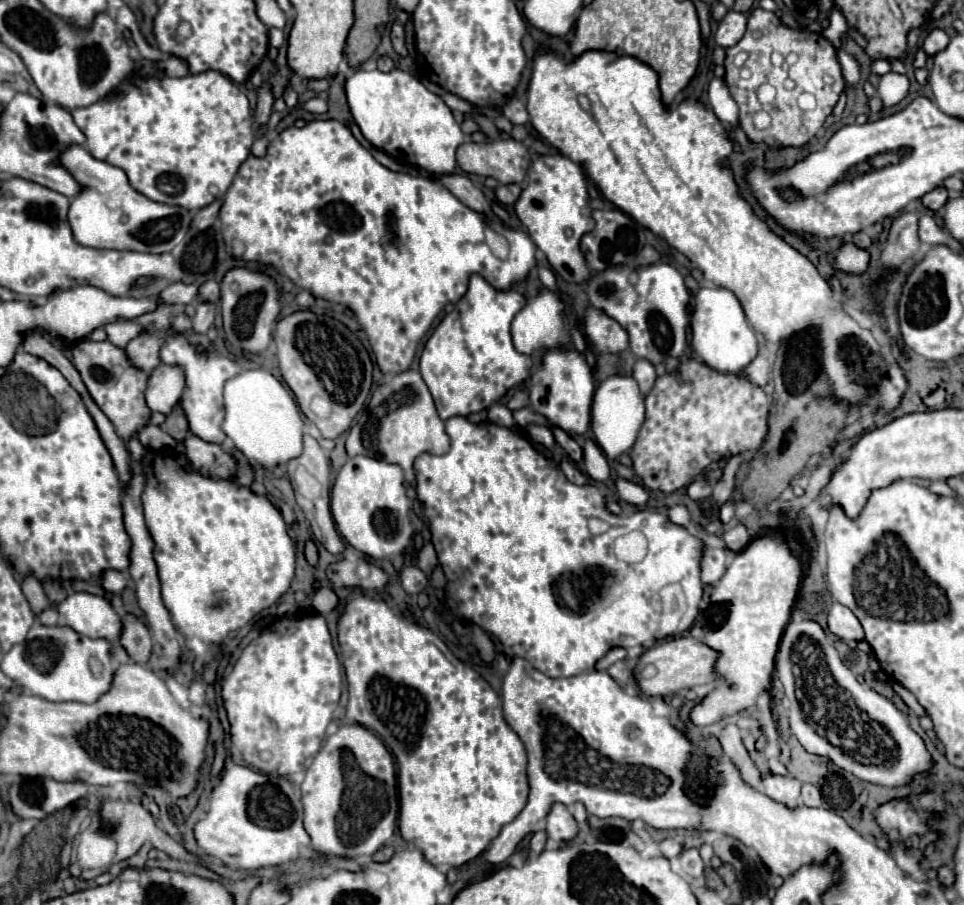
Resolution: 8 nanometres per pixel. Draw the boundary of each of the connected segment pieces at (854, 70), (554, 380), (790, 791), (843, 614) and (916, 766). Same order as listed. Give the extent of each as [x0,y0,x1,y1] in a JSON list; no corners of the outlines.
[[839,49,859,89],[527,349,595,435],[761,773,801,809],[829,603,865,641],[770,621,933,787]]

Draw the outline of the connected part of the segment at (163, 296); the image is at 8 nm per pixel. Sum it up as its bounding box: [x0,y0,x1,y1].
[159,281,199,305]

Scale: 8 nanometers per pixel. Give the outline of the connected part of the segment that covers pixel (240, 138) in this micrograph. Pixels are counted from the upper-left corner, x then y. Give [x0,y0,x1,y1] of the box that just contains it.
[71,71,255,211]

